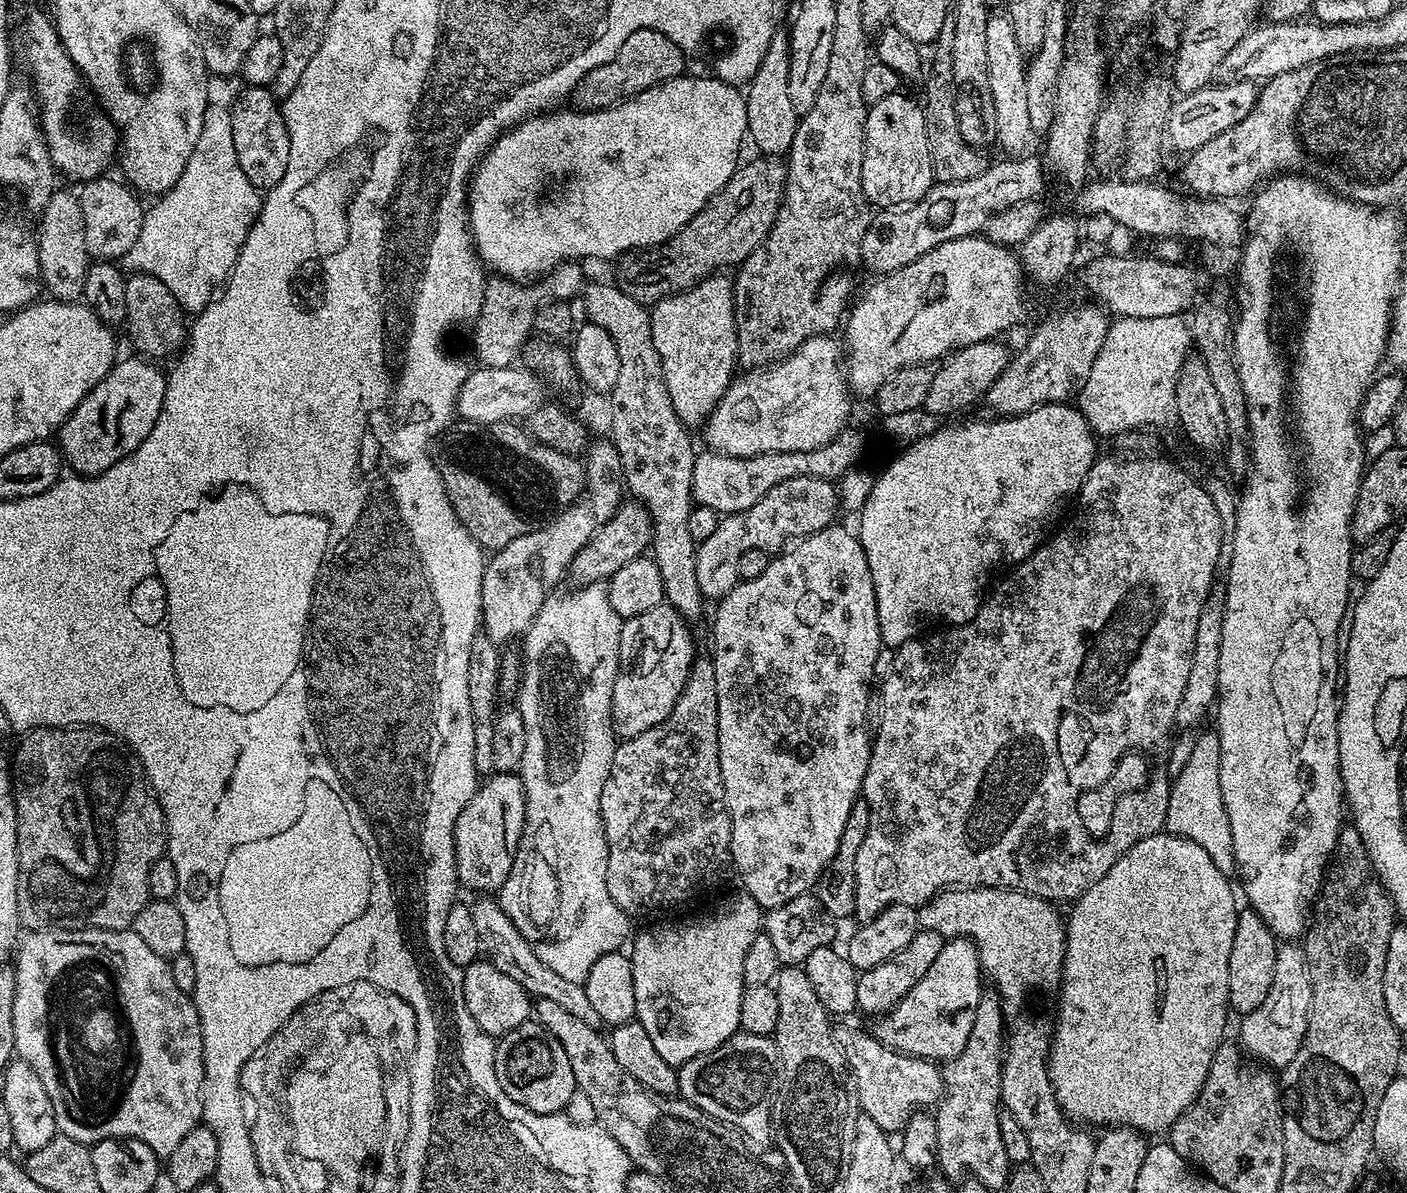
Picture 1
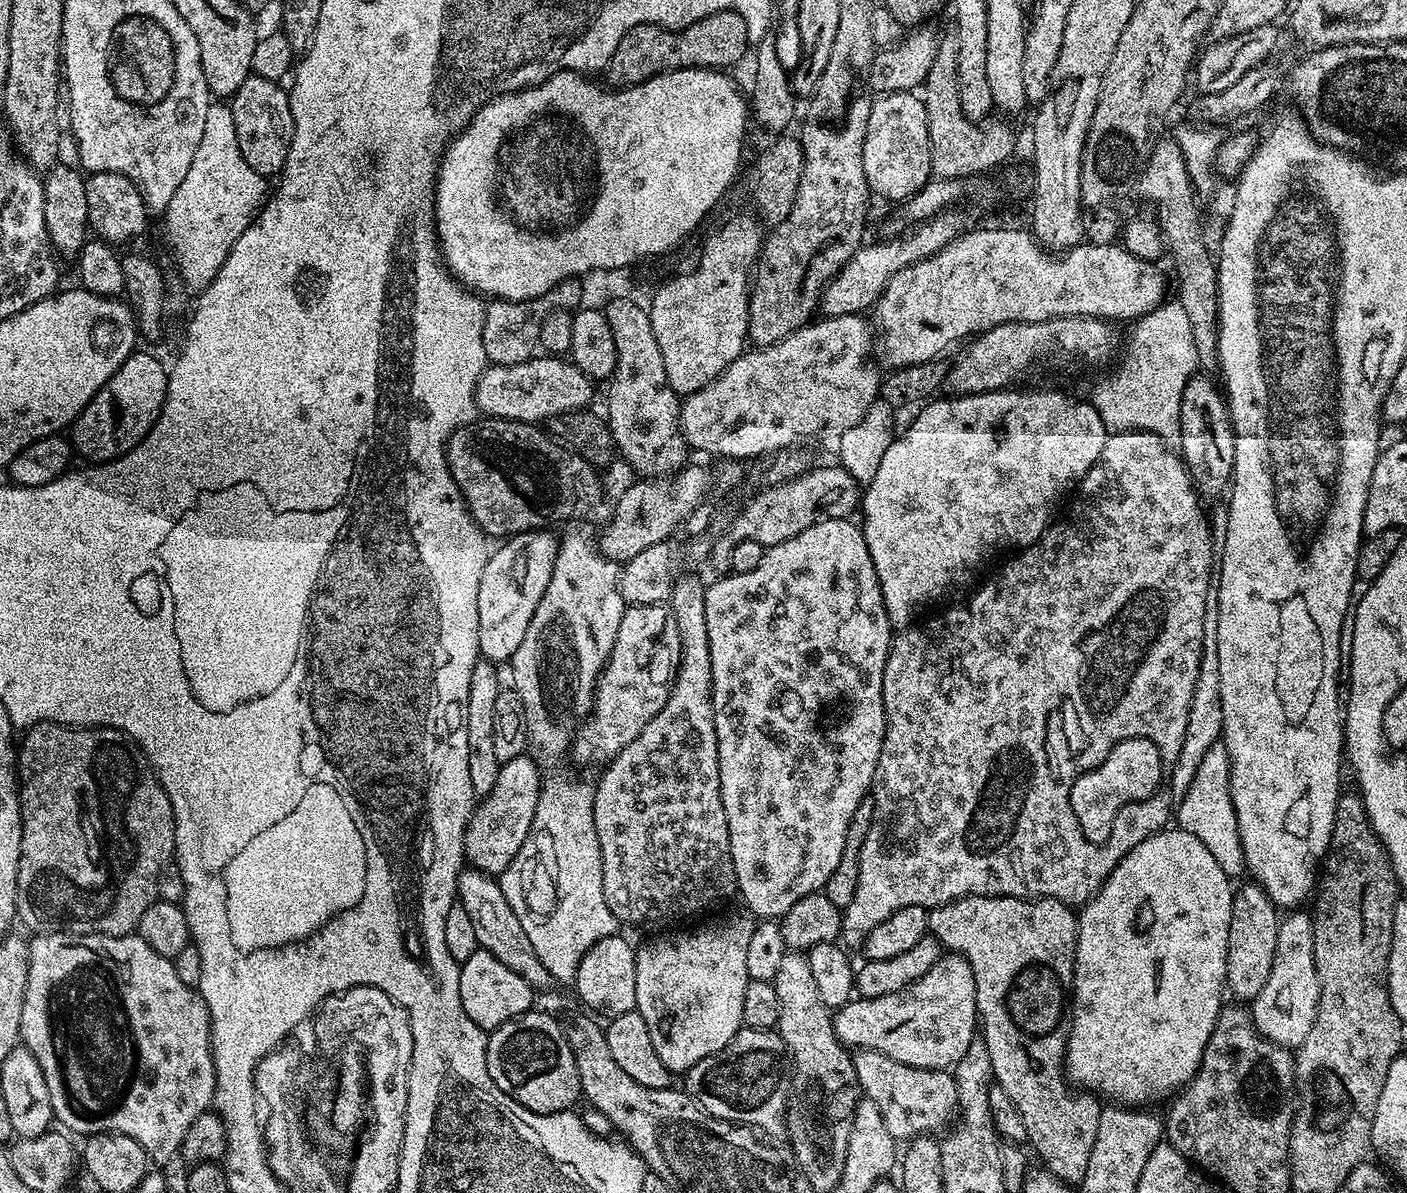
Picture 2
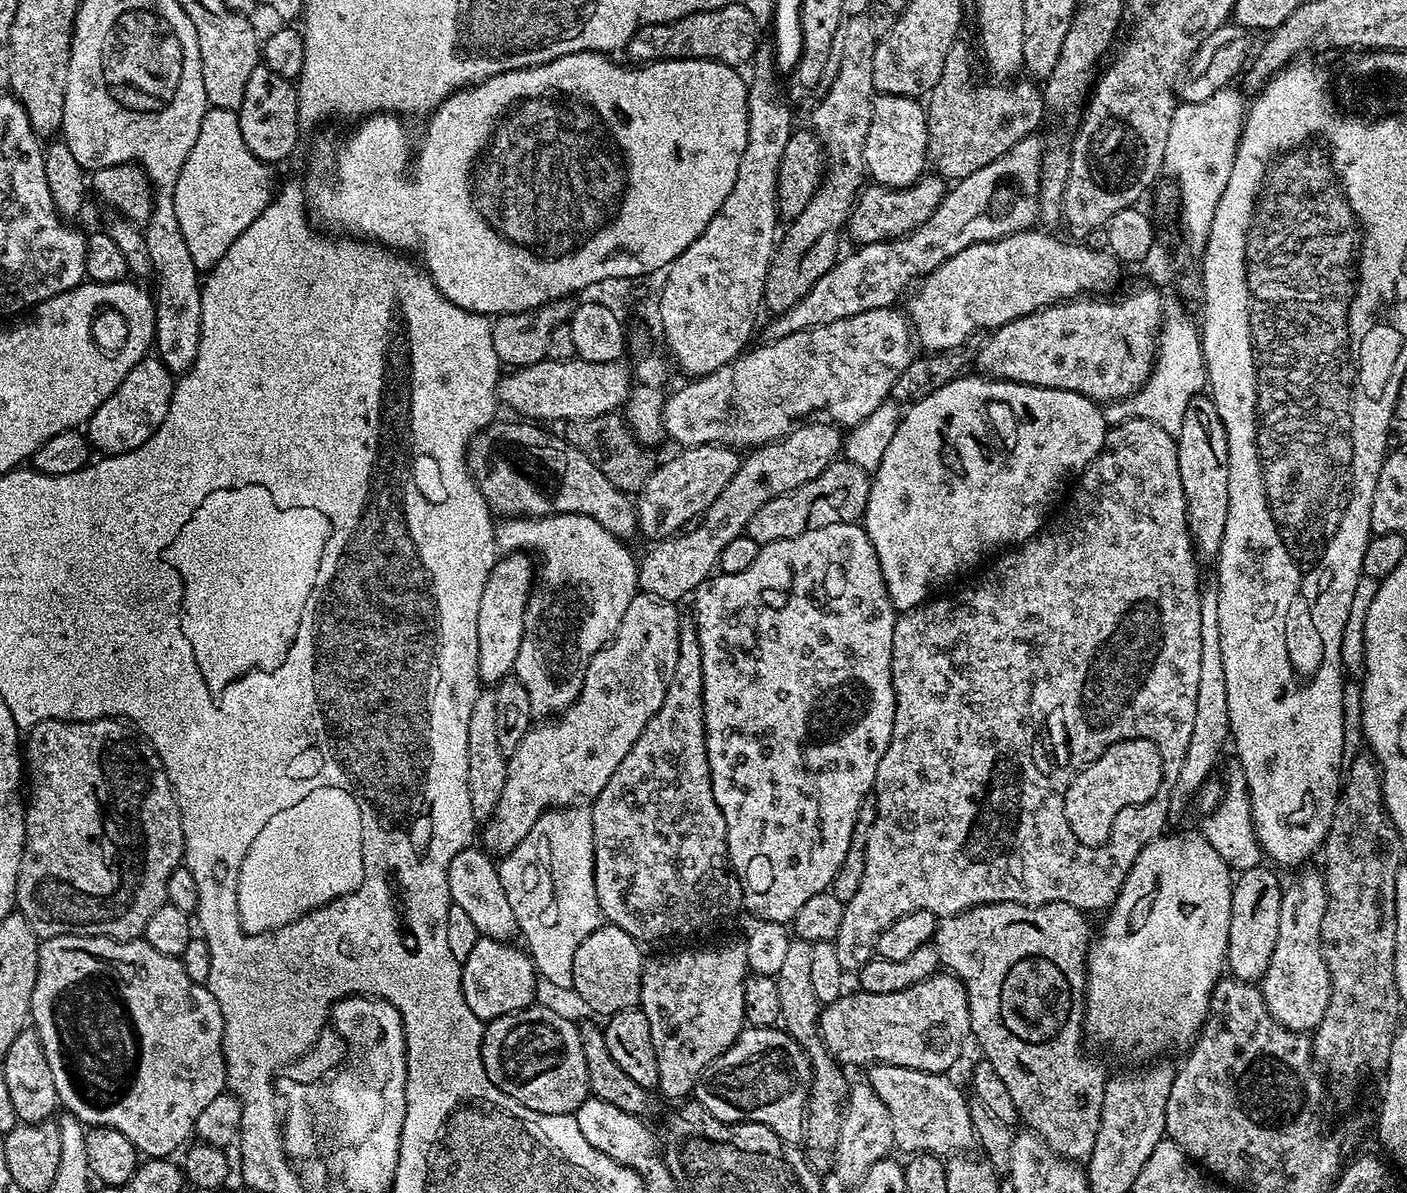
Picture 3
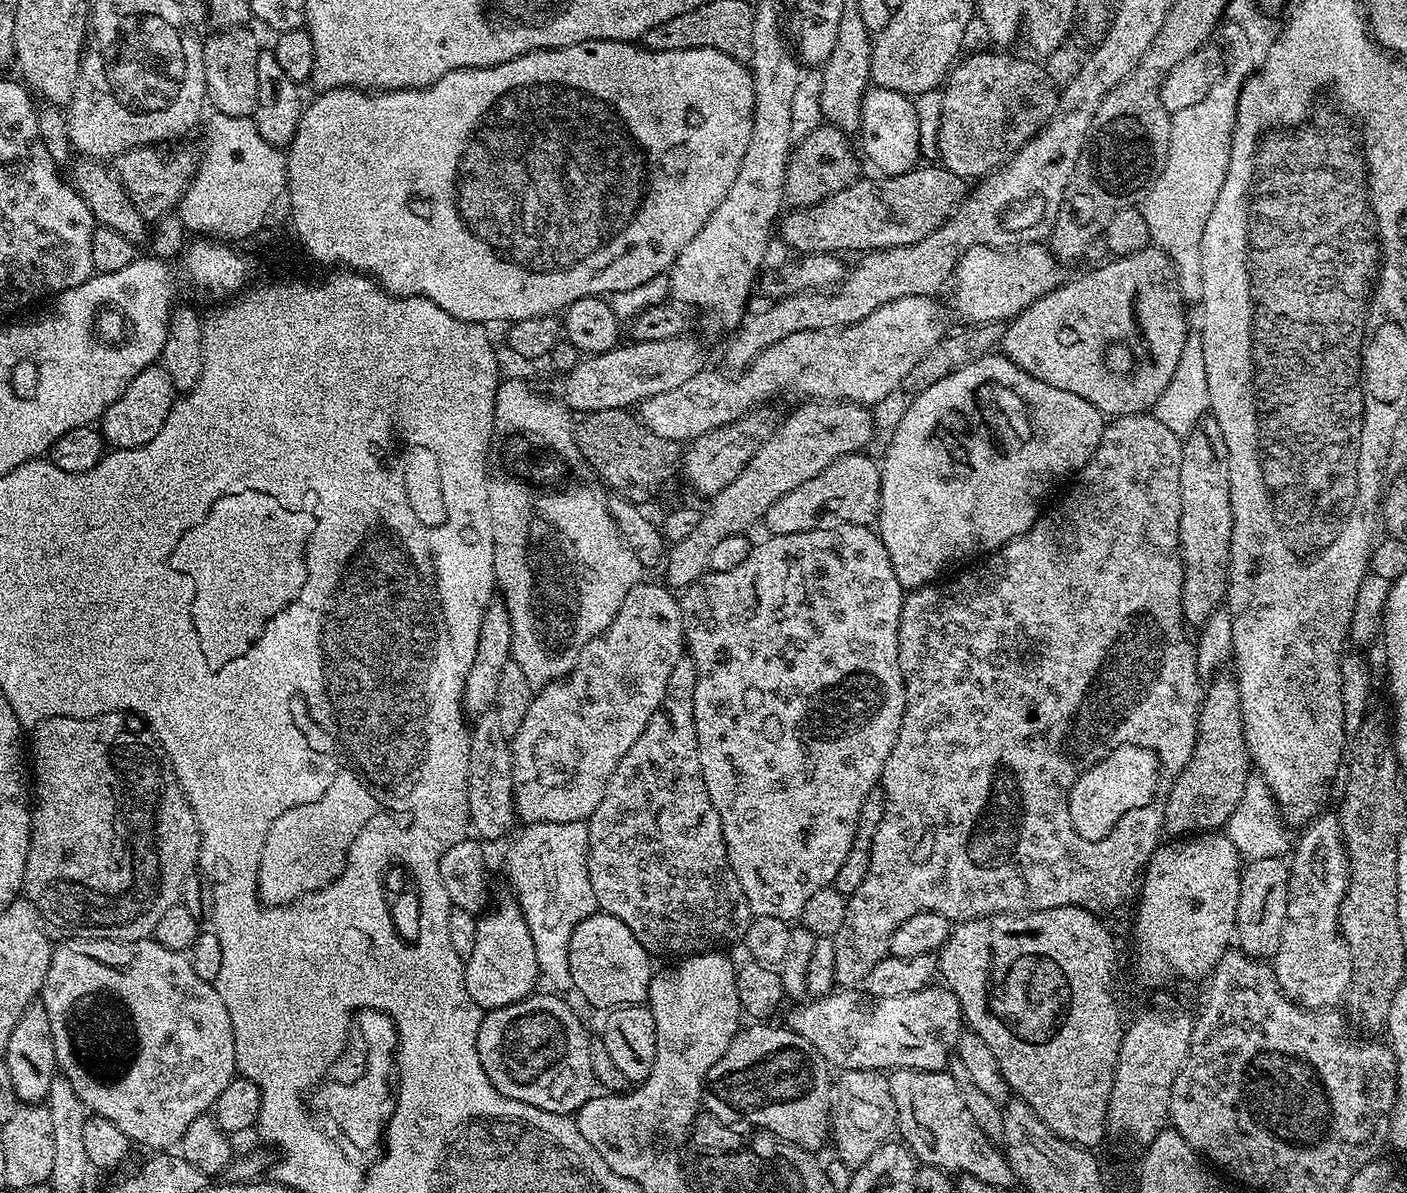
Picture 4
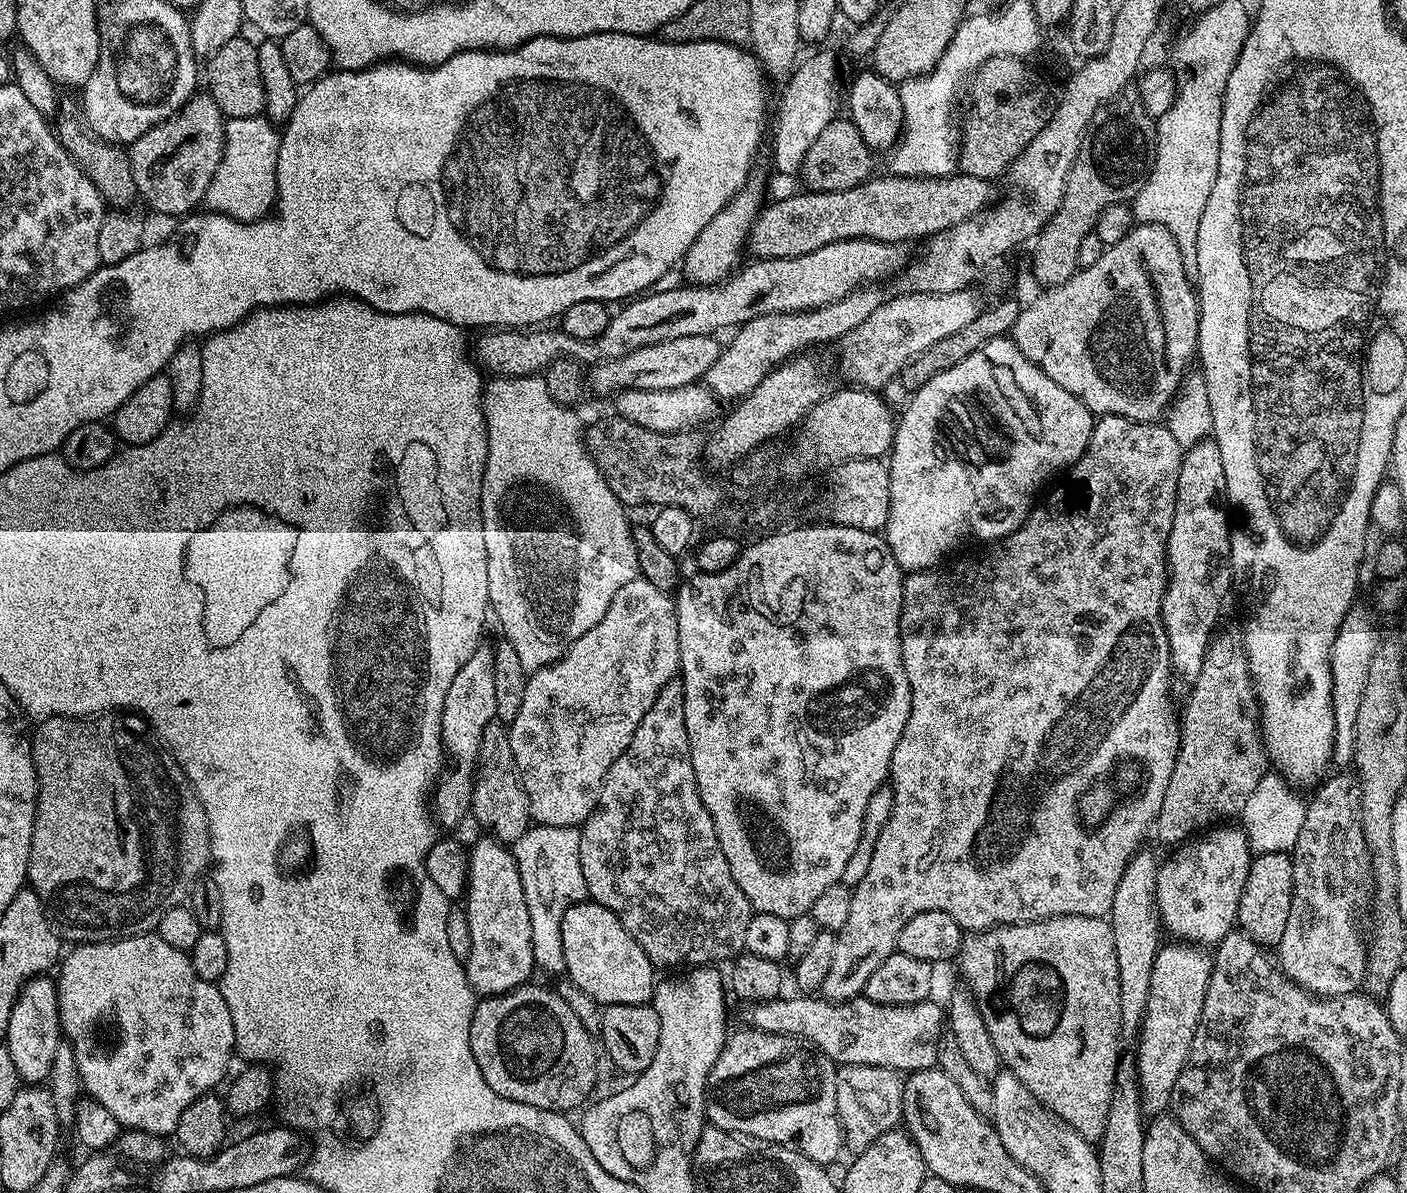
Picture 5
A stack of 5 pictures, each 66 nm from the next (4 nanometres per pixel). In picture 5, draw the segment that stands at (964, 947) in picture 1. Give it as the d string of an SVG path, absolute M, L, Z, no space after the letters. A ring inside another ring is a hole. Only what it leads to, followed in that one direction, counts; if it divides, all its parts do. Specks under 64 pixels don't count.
M791 994L783 998L768 1000L764 1004L753 1004L747 1010L747 1023L760 1032L769 1032L779 1036L797 1036L810 1041L815 1048L822 1050L832 1059L832 1063L865 1064L894 1068L901 1074L911 1074L923 1068L933 1067L940 1058L940 1045L946 1036L946 1012L943 1007L929 998L917 1004L906 1006L886 1006L875 1004L865 996L855 996L853 1000L829 1002L816 994Z

